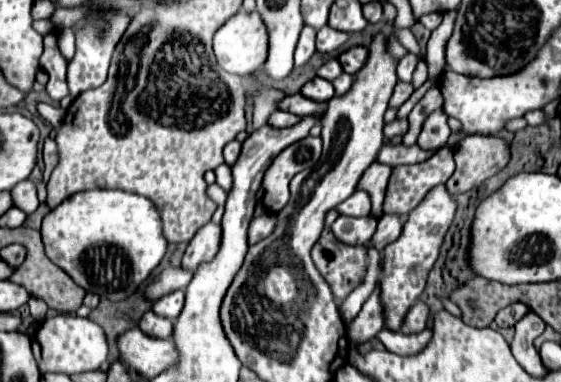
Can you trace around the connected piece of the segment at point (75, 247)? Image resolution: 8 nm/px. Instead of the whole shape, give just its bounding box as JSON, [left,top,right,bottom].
[43,189,167,301]

